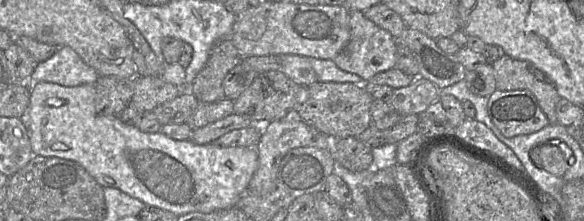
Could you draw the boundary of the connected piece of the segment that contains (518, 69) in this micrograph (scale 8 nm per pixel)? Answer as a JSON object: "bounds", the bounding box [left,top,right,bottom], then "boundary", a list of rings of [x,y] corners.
{"bounds":[492,55,561,124],"boundary":[[[504,55],[492,63],[496,88],[501,91],[527,89],[536,97],[549,124],[557,124],[556,104],[561,99],[546,75],[524,60]]]}

